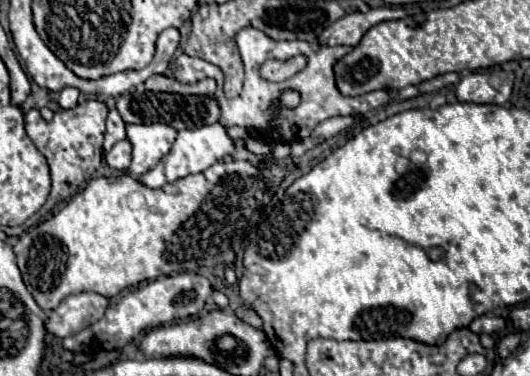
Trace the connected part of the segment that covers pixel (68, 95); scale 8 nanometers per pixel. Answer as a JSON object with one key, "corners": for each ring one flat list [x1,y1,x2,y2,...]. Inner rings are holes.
{"corners":[[65,87,59,93,59,105,61,105,61,109,73,109,77,105,77,99,79,99,79,91,73,89,73,87]]}

